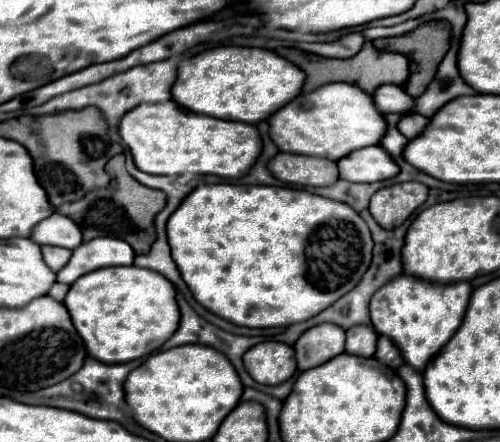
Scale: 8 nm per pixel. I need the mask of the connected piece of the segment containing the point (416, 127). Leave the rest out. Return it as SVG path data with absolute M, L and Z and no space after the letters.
M406 113L406 115L402 115L402 119L398 121L398 131L400 131L404 137L414 139L414 137L418 137L418 135L424 131L426 125L428 125L428 119L426 119L426 117L422 117L422 115L418 115L418 113Z

